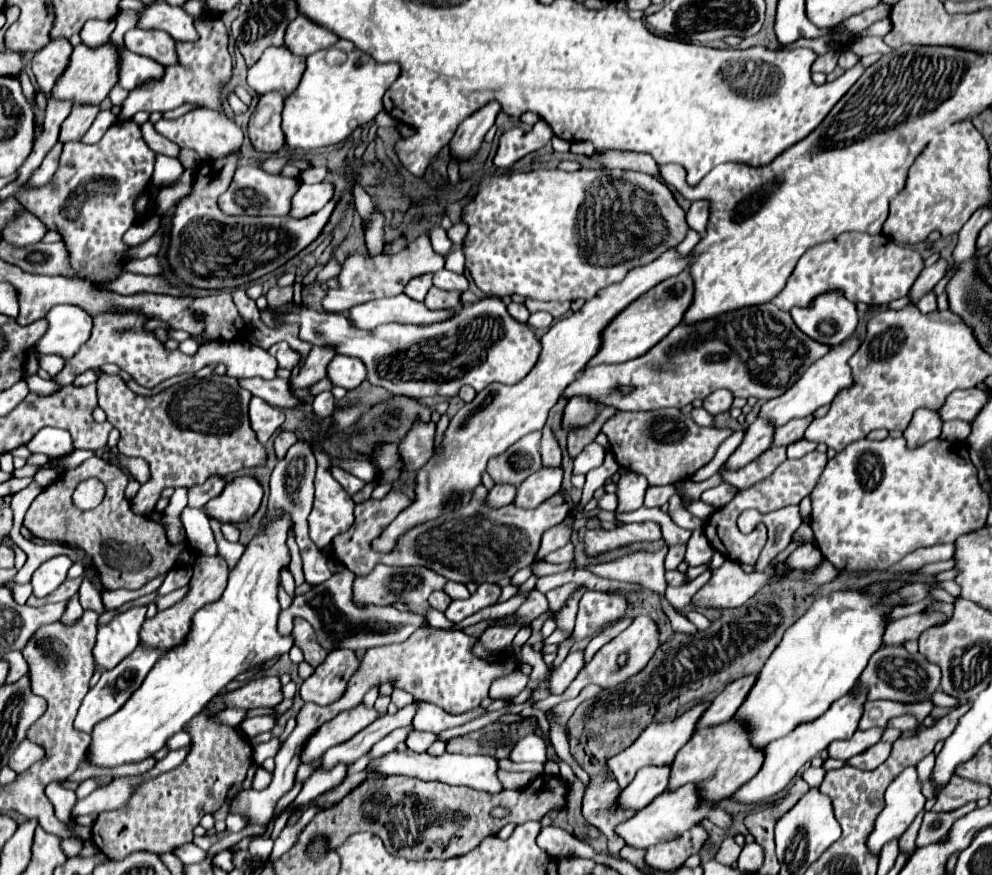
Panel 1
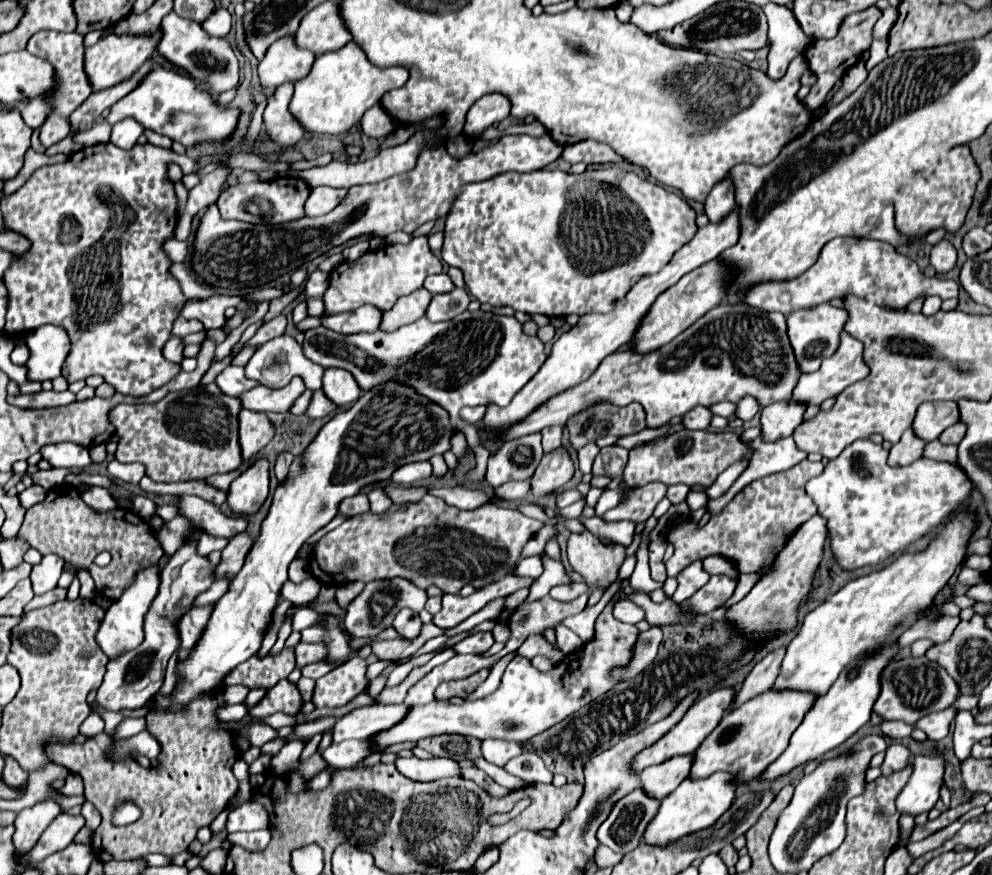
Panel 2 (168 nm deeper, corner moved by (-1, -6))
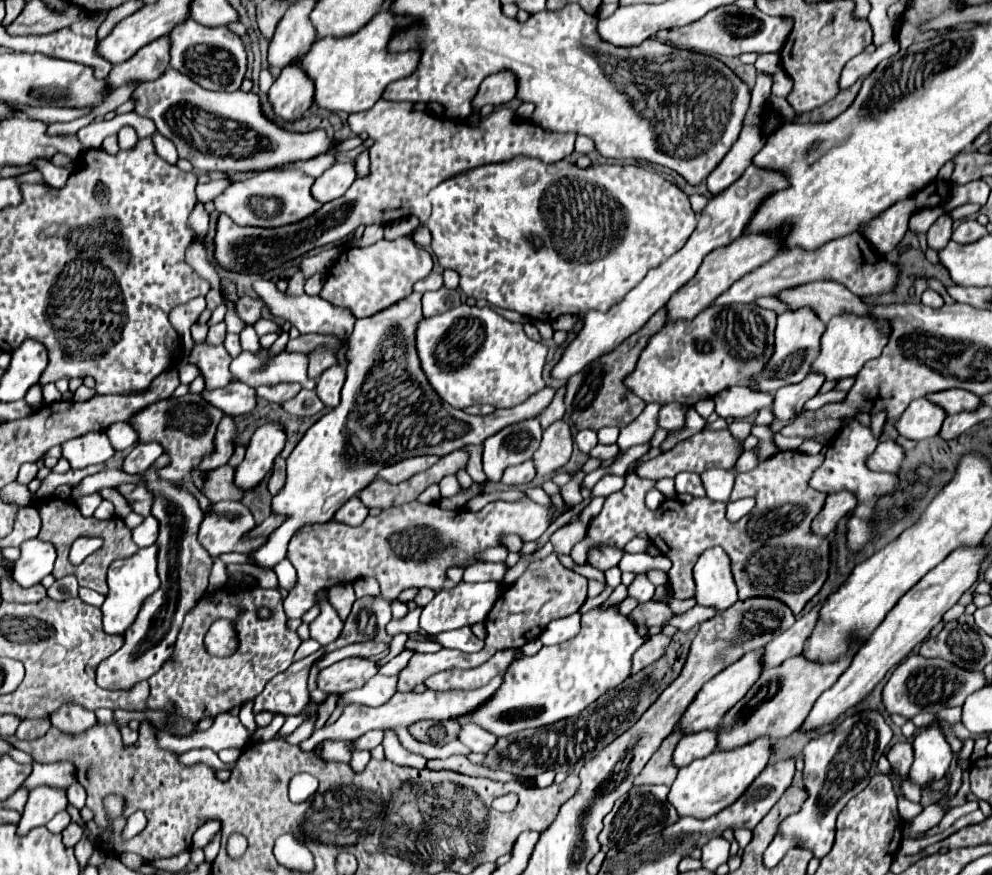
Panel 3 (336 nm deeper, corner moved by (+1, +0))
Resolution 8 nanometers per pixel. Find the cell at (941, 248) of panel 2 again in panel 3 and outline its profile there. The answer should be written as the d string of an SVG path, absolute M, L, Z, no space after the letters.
M942 214L934 224L932 228L928 230L928 246L932 250L940 250L942 246L946 246L946 242L950 242L950 236L952 236L952 218L948 214Z

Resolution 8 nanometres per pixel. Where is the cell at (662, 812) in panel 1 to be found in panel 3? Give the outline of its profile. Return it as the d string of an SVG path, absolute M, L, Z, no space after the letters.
M758 738L732 752L716 750L706 758L694 760L692 764L678 770L678 778L674 780L668 792L670 804L676 808L680 818L684 816L710 818L718 814L722 808L730 806L736 798L740 798L742 792L750 786L750 782L764 770L770 756L770 748L772 748L770 738Z

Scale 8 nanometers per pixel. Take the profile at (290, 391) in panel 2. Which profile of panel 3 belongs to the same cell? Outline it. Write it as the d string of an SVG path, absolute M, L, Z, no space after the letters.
M234 380L232 384L224 388L204 392L204 398L208 404L224 410L226 414L234 414L234 416L248 414L256 408L256 390L238 380Z

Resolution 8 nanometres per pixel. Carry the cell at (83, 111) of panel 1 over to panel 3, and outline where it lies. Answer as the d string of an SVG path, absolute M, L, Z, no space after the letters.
M162 36L156 42L150 42L148 46L140 48L128 62L122 62L118 66L114 66L114 70L108 74L106 82L110 82L110 86L120 88L124 84L142 84L142 82L150 82L156 80L166 68L168 68L168 38Z

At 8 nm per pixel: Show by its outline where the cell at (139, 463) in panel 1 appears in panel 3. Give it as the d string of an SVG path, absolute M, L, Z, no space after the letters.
M222 466L218 470L210 470L206 474L206 486L204 494L210 502L220 502L220 500L240 500L242 490L236 488L234 484L234 472L230 466Z

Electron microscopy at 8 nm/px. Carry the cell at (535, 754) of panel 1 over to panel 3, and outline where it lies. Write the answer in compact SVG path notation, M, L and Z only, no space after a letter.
M466 724L466 726L462 726L462 730L458 734L458 740L462 744L466 744L472 752L484 752L486 754L488 750L492 750L492 746L498 738L490 732L486 732L486 730L482 730L476 724Z

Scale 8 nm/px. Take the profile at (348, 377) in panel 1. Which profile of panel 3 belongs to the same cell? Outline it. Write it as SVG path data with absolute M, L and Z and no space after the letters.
M332 366L324 370L316 384L318 398L326 404L326 408L336 408L340 404L340 390L346 380L346 370L342 366Z

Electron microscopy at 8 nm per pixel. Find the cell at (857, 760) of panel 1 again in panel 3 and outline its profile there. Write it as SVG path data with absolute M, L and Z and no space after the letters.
M898 742L894 744L888 754L886 754L890 766L894 772L906 776L910 766L912 766L912 760L914 760L914 754L912 754L912 744L910 742Z

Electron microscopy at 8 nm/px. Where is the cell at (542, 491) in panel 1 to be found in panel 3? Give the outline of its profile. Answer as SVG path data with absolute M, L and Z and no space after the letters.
M566 420L554 422L544 430L542 444L534 454L534 466L538 476L552 476L560 468L564 468L572 454L572 434L570 424Z

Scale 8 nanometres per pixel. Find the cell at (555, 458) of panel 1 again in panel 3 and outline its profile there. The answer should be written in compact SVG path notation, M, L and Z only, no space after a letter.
M560 390L560 392L556 394L556 398L552 400L552 404L540 414L538 420L540 420L540 424L542 424L542 430L546 430L546 426L550 426L550 424L554 424L554 422L558 422L558 420L564 418L564 402L562 402L564 392L566 392L566 390Z

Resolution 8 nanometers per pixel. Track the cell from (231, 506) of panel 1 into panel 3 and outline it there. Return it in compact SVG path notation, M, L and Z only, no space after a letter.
M280 424L260 426L246 448L246 456L242 464L236 468L236 474L234 474L236 486L242 488L244 492L254 490L262 482L262 478L270 472L274 458L284 448L284 440L286 436Z

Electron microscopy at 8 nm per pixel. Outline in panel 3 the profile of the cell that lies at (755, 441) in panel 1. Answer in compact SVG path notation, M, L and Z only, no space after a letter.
M808 374L802 382L798 384L790 384L790 386L784 386L782 390L778 390L774 394L774 404L772 404L772 412L774 412L774 418L776 420L792 420L800 410L802 406L818 394L820 386L824 384L826 378L822 378L822 374Z

